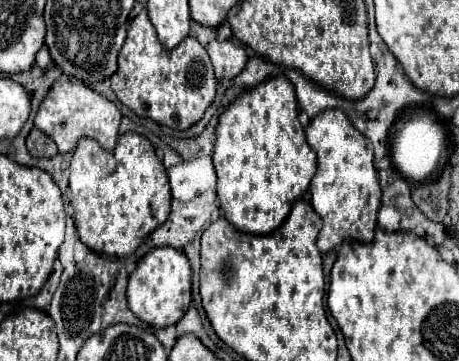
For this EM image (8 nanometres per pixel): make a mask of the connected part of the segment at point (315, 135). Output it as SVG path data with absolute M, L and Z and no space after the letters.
M341 109L319 113L305 129L307 143L317 153L317 173L311 179L311 205L323 219L323 229L317 239L321 253L327 253L347 239L371 243L381 207L381 187L373 167L373 147L369 139L353 129Z

